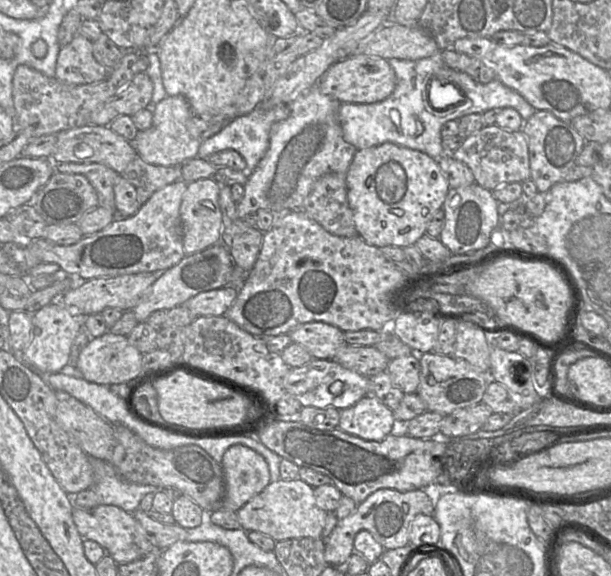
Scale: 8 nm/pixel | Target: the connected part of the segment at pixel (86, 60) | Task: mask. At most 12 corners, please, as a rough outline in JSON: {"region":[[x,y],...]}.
{"region":[[76,35],[61,47],[55,77],[91,84],[109,71],[90,40]]}

